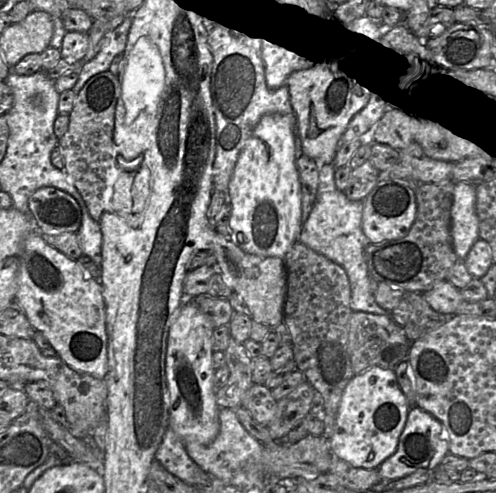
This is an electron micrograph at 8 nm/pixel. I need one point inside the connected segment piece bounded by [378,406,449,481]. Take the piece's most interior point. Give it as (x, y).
(423, 444)

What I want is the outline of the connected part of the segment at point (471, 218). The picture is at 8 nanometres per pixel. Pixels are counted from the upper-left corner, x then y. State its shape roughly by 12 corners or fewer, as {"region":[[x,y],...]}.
{"region":[[454,186],[452,245],[464,261],[479,237],[476,187]]}

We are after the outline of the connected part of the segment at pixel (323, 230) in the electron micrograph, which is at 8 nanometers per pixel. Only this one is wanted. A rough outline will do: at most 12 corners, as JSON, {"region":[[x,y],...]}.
{"region":[[319,169],[299,241],[344,268],[353,311],[390,315],[375,301],[363,201]]}

